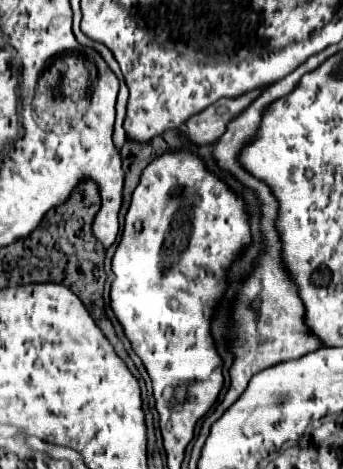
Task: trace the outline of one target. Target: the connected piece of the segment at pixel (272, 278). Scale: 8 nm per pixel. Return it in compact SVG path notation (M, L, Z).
M273 226L267 228L263 240L265 246L269 246L269 254L257 260L255 272L241 286L233 306L233 320L235 320L237 334L231 338L231 350L235 354L235 360L229 372L231 386L225 394L221 410L231 406L245 392L251 376L255 376L257 372L271 368L279 362L301 358L309 352L325 348L325 342L317 334L313 334L305 324L305 314L303 314L305 306L301 304L303 300L299 298L299 288L295 288L293 280L289 280L289 272L281 260L281 252L277 252L275 248Z

